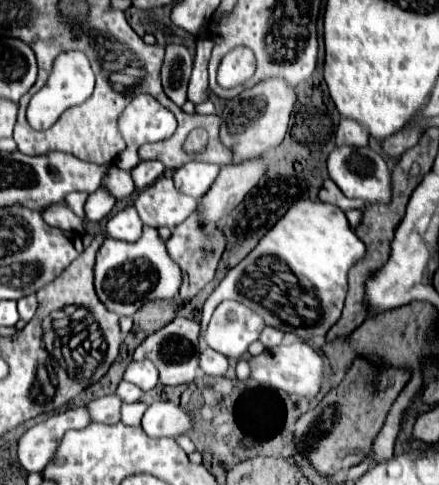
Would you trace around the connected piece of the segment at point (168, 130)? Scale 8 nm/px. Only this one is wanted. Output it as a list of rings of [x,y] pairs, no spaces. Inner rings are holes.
[[[137,95],[119,119],[119,131],[127,143],[125,151],[117,157],[119,169],[131,171],[139,161],[139,147],[169,139],[175,133],[175,115],[151,95]]]

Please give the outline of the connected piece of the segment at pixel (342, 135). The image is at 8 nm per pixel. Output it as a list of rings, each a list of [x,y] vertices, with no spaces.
[[[341,119],[337,129],[337,145],[349,145],[349,147],[369,147],[369,135],[367,131],[349,119]]]

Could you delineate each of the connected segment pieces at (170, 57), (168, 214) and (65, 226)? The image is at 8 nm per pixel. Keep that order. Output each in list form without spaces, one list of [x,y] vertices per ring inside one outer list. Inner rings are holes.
[[[167,43],[163,61],[163,89],[165,95],[179,107],[187,101],[187,79],[191,77],[191,69],[191,51],[181,43]]]
[[[159,177],[151,187],[143,189],[135,199],[135,209],[145,225],[175,227],[183,223],[195,209],[197,199],[181,193],[173,179]]]
[[[51,207],[51,211],[43,211],[43,219],[51,227],[59,227],[63,231],[85,233],[85,221],[77,217],[69,207]]]

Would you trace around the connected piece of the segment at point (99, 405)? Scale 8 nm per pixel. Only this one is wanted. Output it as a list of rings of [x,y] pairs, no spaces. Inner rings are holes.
[[[105,395],[101,399],[91,401],[87,407],[91,411],[91,419],[99,423],[119,423],[121,421],[121,399],[117,395]]]

